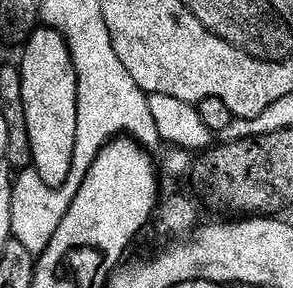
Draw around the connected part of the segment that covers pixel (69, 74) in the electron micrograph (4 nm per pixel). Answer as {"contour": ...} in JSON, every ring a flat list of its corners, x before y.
{"contour":[[36,28,25,43,21,61,21,92,25,100,25,120,29,128,31,166,49,188,56,190,69,180,73,152,77,144,77,72,69,44,50,28]]}

